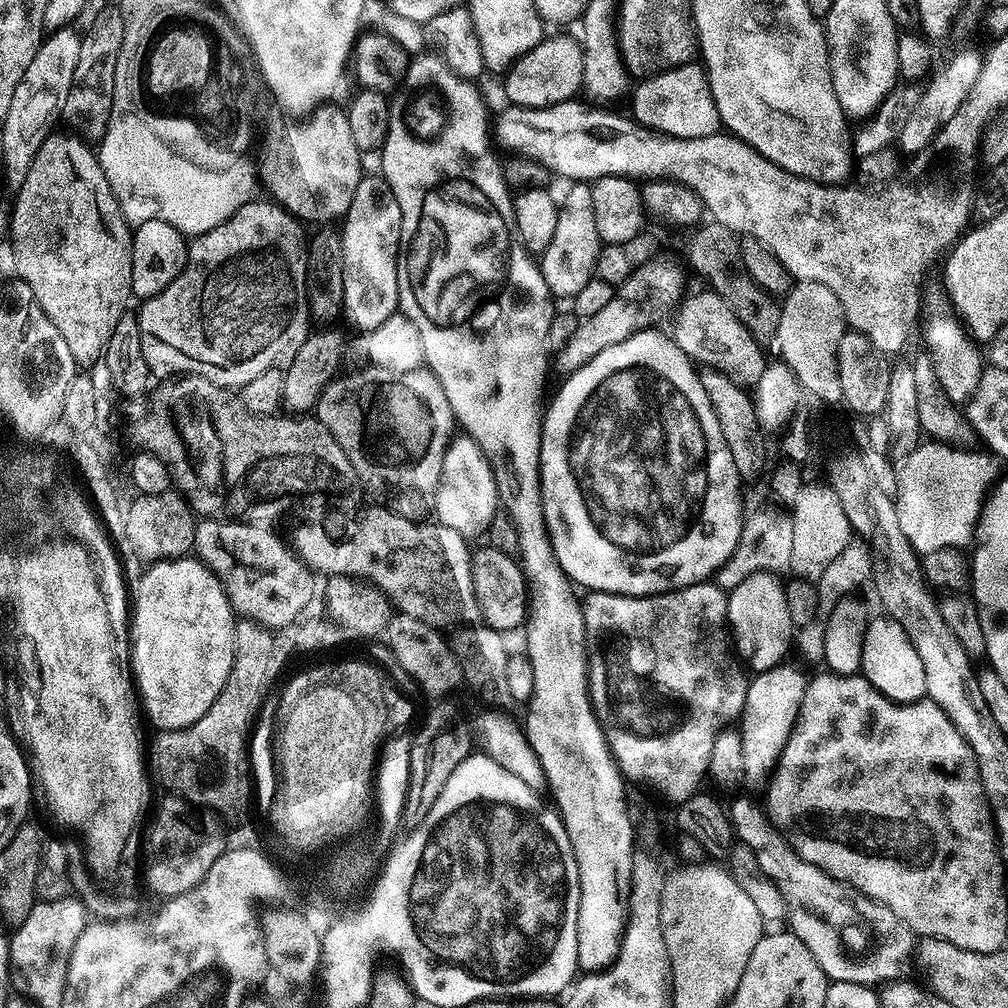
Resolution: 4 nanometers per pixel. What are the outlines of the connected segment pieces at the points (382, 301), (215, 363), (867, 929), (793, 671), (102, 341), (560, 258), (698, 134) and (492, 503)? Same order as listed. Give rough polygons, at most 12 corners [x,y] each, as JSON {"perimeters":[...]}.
{"perimeters":[[[361,175],[342,217],[344,312],[372,332],[398,298],[402,210]],[[253,199],[141,303],[149,366],[240,390],[310,334],[309,237]],[[761,805],[726,811],[829,981],[909,975],[894,910],[803,860]],[[789,662],[749,679],[738,717],[749,781],[775,765],[809,679]],[[42,142],[10,211],[15,275],[92,364],[132,294],[99,155]],[[572,182],[540,273],[574,298],[596,275],[602,241],[592,184]],[[699,63],[631,89],[637,124],[678,138],[721,131]],[[471,434],[444,451],[434,516],[483,537],[498,510],[492,463]]]}

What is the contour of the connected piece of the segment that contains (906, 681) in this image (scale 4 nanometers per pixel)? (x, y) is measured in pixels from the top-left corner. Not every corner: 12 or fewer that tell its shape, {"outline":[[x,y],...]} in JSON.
{"outline":[[873,617],[861,675],[896,703],[923,699],[926,676],[898,621]]}

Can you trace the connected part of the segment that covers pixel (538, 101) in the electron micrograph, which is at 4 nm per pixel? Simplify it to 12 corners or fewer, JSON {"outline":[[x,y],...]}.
{"outline":[[551,36],[513,60],[509,105],[549,108],[584,83],[584,52]]}

